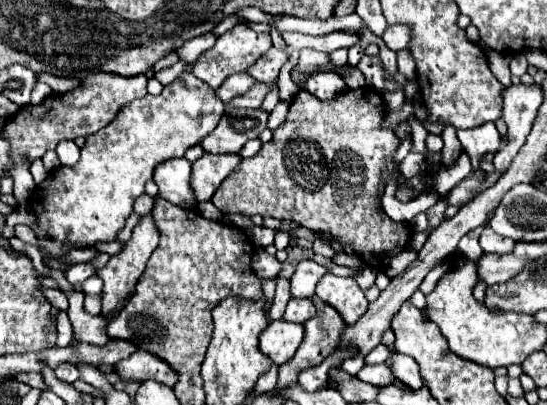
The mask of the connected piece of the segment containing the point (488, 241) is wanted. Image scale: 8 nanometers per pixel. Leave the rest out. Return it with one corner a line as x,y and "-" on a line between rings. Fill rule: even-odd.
485,226
481,238
479,238
479,244
483,248
483,252
491,252
491,254
509,254
515,246
515,240
511,238
503,238
499,234
495,234
489,226

